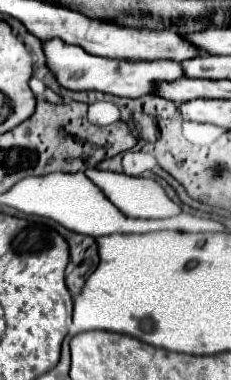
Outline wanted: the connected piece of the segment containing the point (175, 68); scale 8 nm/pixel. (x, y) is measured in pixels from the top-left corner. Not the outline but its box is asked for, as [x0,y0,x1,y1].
[42,40,182,98]

